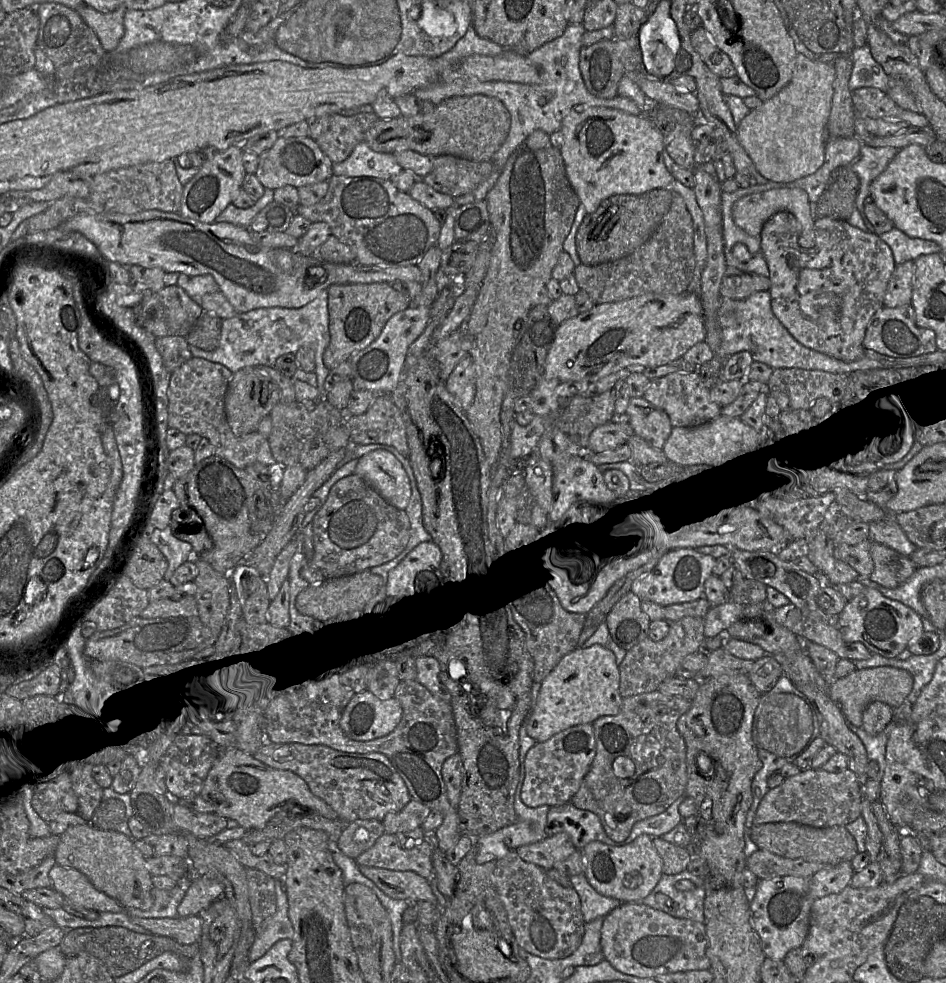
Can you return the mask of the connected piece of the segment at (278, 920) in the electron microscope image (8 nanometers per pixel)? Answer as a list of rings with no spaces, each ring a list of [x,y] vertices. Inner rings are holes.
[[[275,880],[275,893],[277,900],[277,910],[268,926],[261,932],[256,933],[255,941],[249,952],[249,962],[254,962],[261,958],[277,941],[281,939],[291,939],[293,941],[294,930],[288,914],[287,894],[280,880]]]

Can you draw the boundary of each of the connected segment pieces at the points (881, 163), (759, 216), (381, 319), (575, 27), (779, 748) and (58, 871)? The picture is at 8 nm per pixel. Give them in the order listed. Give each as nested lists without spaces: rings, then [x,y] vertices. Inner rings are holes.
[[[863,143],[859,161],[852,167],[860,179],[856,208],[859,210],[869,232],[874,231],[874,228],[865,214],[864,206],[865,201],[870,196],[870,185],[887,168],[898,151],[899,149],[892,146],[872,147]]]
[[[801,188],[771,189],[761,193],[750,194],[740,198],[732,206],[732,218],[734,223],[750,236],[760,236],[764,224],[777,212],[791,212],[802,226],[799,244],[804,248],[812,248],[815,245],[815,230],[811,216],[808,193]]]
[[[389,283],[335,284],[327,290],[330,342],[323,353],[323,362],[329,370],[370,345],[380,335],[391,316],[411,305],[409,297],[396,291]]]
[[[568,24],[563,34],[526,55],[527,61],[538,69],[540,83],[523,84],[509,81],[480,81],[477,78],[456,78],[450,82],[439,81],[425,88],[412,92],[421,101],[430,101],[435,106],[444,100],[456,96],[485,95],[500,100],[511,117],[507,139],[491,159],[493,170],[472,192],[454,198],[455,206],[484,201],[496,184],[511,154],[526,141],[535,130],[542,130],[548,135],[560,131],[563,119],[572,111],[581,111],[589,107],[606,107],[624,111],[634,116],[645,116],[637,104],[630,98],[617,95],[611,99],[598,98],[586,89],[579,69],[579,54],[582,37],[586,32],[580,24]]]
[[[783,673],[776,685],[770,691],[760,696],[758,706],[751,721],[751,734],[753,746],[761,760],[761,768],[757,771],[752,781],[753,803],[748,811],[748,814],[756,814],[762,798],[769,789],[767,784],[769,776],[774,771],[780,770],[786,763],[794,763],[794,760],[809,747],[813,740],[820,736],[817,709],[814,703],[799,691],[791,679]]]
[[[56,864],[51,868],[49,877],[52,881],[52,888],[74,906],[99,913],[128,912],[116,900],[97,890],[90,880],[77,869]]]

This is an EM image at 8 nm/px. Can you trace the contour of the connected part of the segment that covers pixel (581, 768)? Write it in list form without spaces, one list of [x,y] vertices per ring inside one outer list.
[[[579,724],[560,731],[544,742],[531,747],[525,758],[525,779],[522,801],[529,807],[564,805],[579,790],[596,754],[592,724]]]

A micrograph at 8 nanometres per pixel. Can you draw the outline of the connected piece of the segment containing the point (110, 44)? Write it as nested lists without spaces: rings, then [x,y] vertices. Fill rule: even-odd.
[[[83,4],[76,9],[84,22],[94,30],[106,52],[113,51],[124,35],[124,15],[128,9],[121,6],[108,13],[101,13]]]

